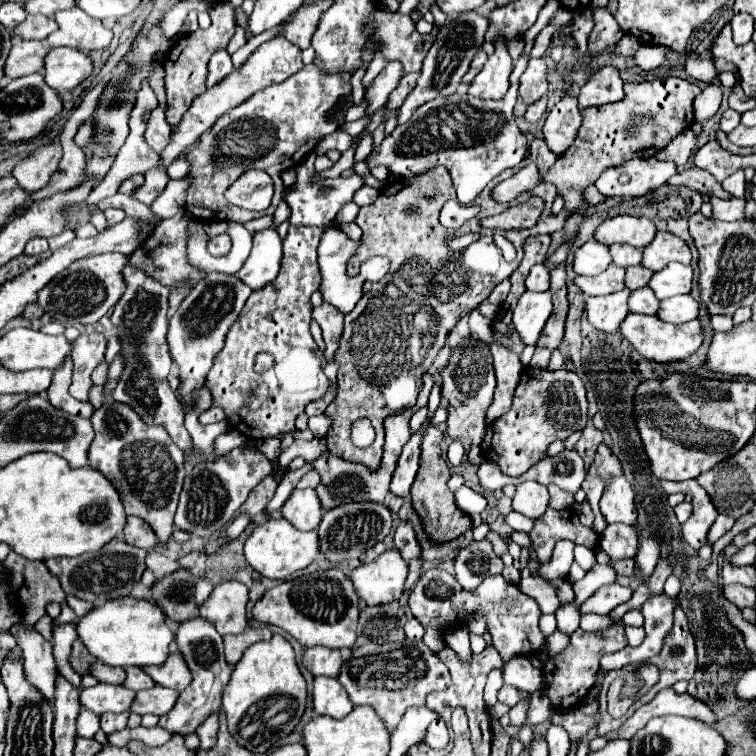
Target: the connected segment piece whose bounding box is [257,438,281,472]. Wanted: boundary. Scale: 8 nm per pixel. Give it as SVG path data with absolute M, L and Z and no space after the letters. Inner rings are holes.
M269 438L261 440L257 449L261 451L271 463L274 464L275 472L279 471L281 466L278 464L278 457L281 454L281 441L278 438Z

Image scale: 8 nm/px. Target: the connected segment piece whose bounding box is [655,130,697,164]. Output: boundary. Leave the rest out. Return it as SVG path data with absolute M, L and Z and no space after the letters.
M683 130L665 148L655 152L655 158L657 160L671 160L675 164L685 164L693 154L695 142L697 142L695 134L691 130Z

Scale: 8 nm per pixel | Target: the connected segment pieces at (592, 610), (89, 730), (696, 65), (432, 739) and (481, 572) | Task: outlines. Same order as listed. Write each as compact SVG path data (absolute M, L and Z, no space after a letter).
M619 582L605 584L579 606L579 612L581 614L609 614L615 606L627 602L627 598L631 598L629 586L621 586Z
M81 710L77 716L77 736L93 738L97 730L99 730L99 716L95 716L93 712Z
M687 58L685 64L687 64L685 70L693 80L711 83L719 75L719 72L713 66L713 58L707 58L707 60L691 60L691 58Z
M441 718L433 720L429 730L427 730L427 736L425 736L425 744L429 744L431 748L435 750L443 750L449 742L449 734L447 734L447 726Z
M487 540L473 542L455 558L455 578L461 588L467 590L475 590L489 574L499 574L501 570L503 560L493 552Z

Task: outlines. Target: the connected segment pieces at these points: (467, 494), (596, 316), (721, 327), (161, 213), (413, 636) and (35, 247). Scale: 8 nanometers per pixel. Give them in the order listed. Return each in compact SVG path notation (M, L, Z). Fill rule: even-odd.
M461 486L453 496L455 496L455 504L467 514L481 514L487 508L487 500L467 486Z
M623 288L615 294L607 294L607 296L599 296L599 298L587 298L585 300L585 312L587 312L589 322L601 332L617 332L619 324L629 314L629 308L627 308L629 294L631 292L627 288Z
M711 316L711 328L715 332L729 332L733 328L733 318L731 316Z
M169 180L163 194L151 204L151 212L159 218L171 218L175 212L179 212L181 204L185 202L185 188L189 182L181 180Z
M411 618L411 620L405 624L405 636L407 636L409 640L421 640L423 634L425 634L425 628L419 624L419 620Z
M33 238L25 246L25 254L35 254L35 256L37 254L43 254L47 250L49 250L49 246L47 246L47 240L45 238Z

